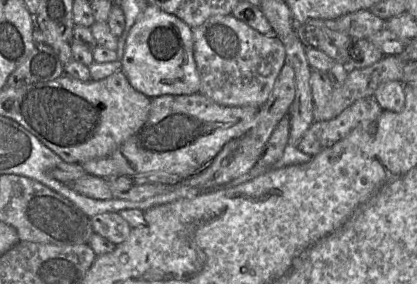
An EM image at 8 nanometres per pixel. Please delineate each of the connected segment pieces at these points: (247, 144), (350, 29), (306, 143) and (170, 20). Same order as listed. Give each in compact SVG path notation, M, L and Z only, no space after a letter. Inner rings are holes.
M285 62L275 81L270 96L258 110L254 125L244 135L227 142L209 167L179 184L205 191L223 186L246 174L259 161L266 143L279 121L288 114L290 105L295 98L295 87L294 68Z
M359 10L336 18L334 29L347 33L354 40L367 39L385 28L385 21L369 10Z
M374 96L358 99L335 118L314 121L303 135L298 149L315 156L345 138L364 121L375 120L383 109Z
M148 5L130 29L121 59L121 70L130 85L148 98L200 93L192 28L178 17Z

